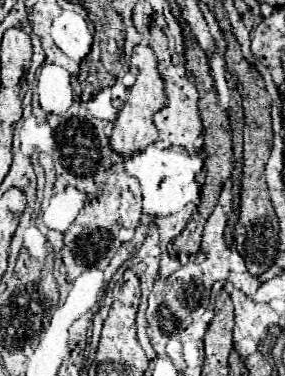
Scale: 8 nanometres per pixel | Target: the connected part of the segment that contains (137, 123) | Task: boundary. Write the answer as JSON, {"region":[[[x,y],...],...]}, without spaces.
{"region":[[[137,45],[131,55],[131,73],[137,77],[135,85],[127,93],[127,101],[123,109],[117,113],[117,121],[113,125],[113,133],[109,137],[109,147],[121,157],[133,157],[141,153],[147,145],[157,141],[157,129],[153,125],[153,113],[163,107],[165,93],[163,93],[163,81],[157,73],[157,57],[147,45]]]}

